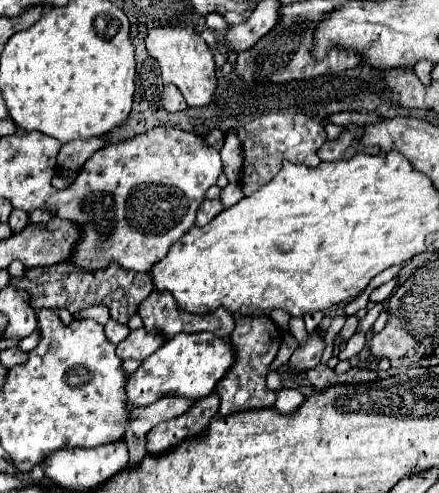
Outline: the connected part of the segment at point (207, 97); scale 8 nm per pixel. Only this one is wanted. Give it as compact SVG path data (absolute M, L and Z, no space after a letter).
M192 27L152 29L146 35L146 47L148 47L148 53L160 61L164 85L168 85L168 83L176 85L182 91L182 95L190 107L204 107L204 105L212 103L216 85L218 85L212 53L210 53L208 45L200 39L200 35L194 33Z

